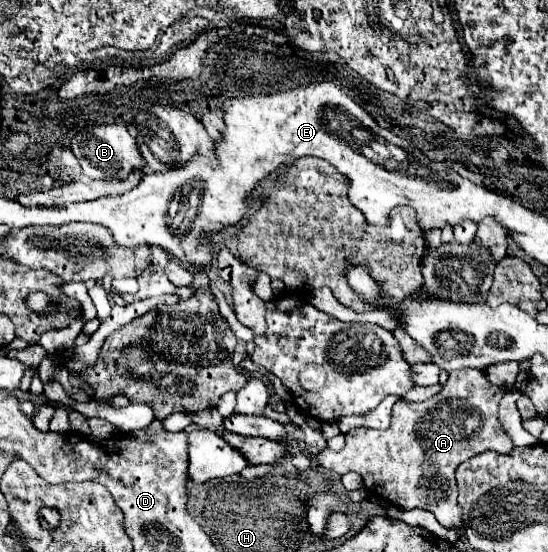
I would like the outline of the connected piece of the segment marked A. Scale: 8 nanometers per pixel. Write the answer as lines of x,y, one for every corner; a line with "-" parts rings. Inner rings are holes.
481,370
451,372
447,384
441,388
437,396
417,404
399,400
393,406
393,420
387,430
353,428
351,432
345,434
343,450
333,452
329,448
323,448
317,454
317,464
331,468
339,474
355,472
363,478
363,484
371,494
377,494
389,504
399,506
403,510
411,510
417,504
419,508
431,510
445,528
451,528
451,526
461,528
461,506
457,504
457,484
455,484
457,466
487,450
507,454
513,448
511,439
497,427
499,400
503,398
503,394
505,394
503,388
495,388
487,384
487,378
483,376

